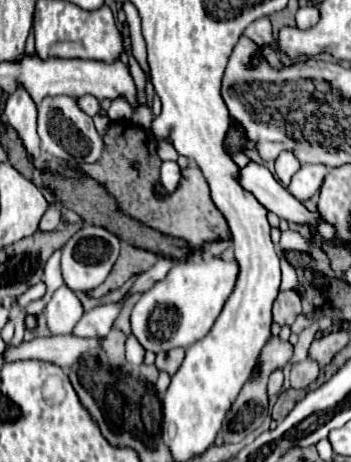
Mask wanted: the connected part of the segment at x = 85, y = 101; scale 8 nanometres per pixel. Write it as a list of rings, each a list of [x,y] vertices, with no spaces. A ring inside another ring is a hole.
[[[84,95],[78,99],[78,107],[86,113],[86,115],[96,115],[98,109],[100,109],[100,103],[96,97],[90,97],[90,95]]]

